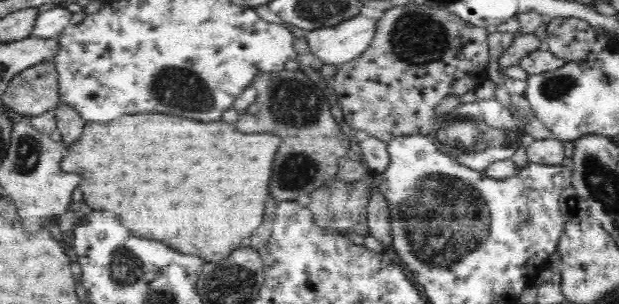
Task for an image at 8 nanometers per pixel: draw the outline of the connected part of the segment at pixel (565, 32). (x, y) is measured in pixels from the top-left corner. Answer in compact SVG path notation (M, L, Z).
M553 17L546 20L546 36L543 39L548 43L549 50L556 57L563 57L567 63L582 61L592 51L592 46L597 40L596 30L586 20L571 17Z

